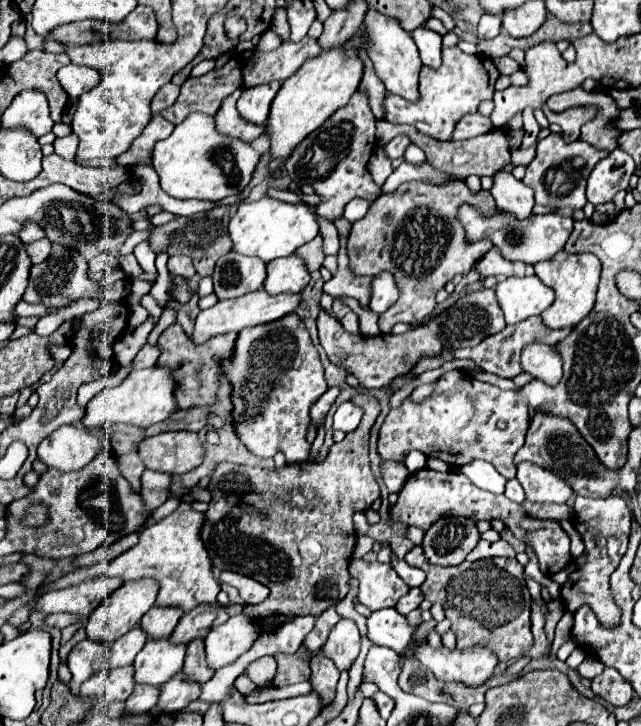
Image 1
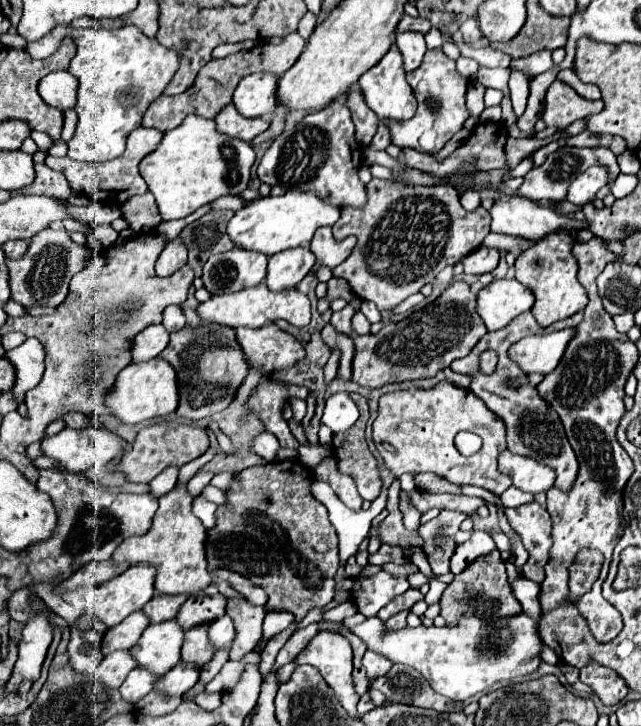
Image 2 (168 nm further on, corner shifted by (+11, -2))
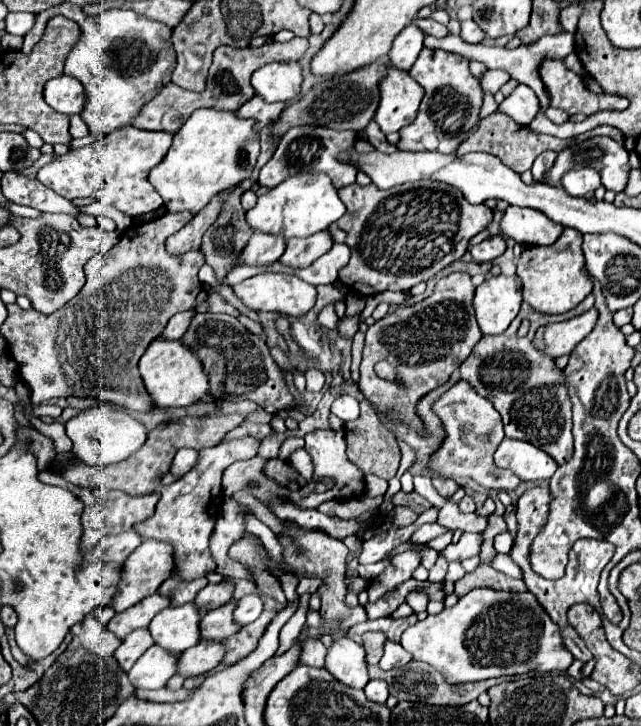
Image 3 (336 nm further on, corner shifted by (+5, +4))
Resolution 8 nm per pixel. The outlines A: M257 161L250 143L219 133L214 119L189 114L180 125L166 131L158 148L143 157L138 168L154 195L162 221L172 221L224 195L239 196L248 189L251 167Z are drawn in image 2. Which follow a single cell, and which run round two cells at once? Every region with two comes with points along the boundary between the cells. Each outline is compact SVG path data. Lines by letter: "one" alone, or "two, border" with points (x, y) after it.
A: one

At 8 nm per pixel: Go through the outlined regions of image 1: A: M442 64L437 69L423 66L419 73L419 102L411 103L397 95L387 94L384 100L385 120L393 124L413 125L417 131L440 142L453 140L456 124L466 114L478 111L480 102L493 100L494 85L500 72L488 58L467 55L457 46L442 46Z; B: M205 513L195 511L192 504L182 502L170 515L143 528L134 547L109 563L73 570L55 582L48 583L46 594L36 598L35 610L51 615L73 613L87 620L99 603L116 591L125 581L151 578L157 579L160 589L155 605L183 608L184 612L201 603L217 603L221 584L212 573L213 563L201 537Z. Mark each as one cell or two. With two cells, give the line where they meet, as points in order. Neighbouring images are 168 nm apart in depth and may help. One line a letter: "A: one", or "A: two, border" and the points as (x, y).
A: one
B: two, border (124, 581), (119, 576), (99, 574), (77, 583), (48, 591)

